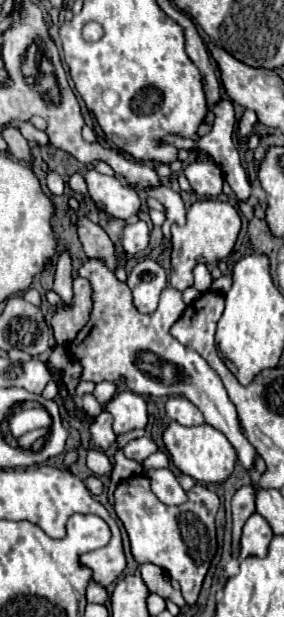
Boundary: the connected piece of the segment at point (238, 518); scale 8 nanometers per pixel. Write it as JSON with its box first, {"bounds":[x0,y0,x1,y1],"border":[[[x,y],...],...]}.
{"bounds":[232,484,256,556],"border":[[[252,484],[242,486],[234,498],[232,498],[232,518],[234,518],[234,526],[232,526],[232,546],[234,546],[234,556],[238,556],[238,540],[240,540],[240,532],[244,522],[254,514],[254,498],[256,498],[256,490]]]}

